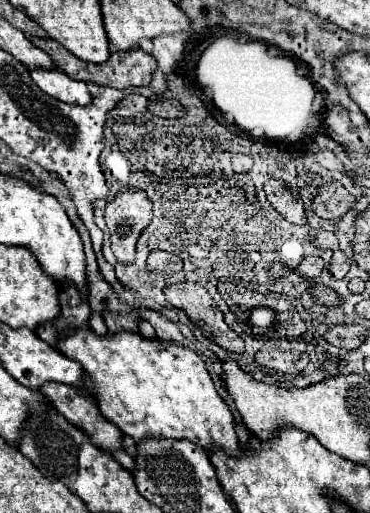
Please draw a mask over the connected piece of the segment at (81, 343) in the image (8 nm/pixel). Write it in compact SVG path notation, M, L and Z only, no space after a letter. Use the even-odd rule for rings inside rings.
M78 329L78 333L68 333L66 339L62 337L62 345L58 345L58 349L66 357L84 365L90 377L88 389L96 395L100 413L136 443L146 439L186 439L194 445L200 445L208 455L214 449L222 449L228 457L240 455L242 443L234 429L234 415L218 395L204 361L192 349L180 347L176 343L166 345L160 341L150 341L134 333L98 337L92 329Z

